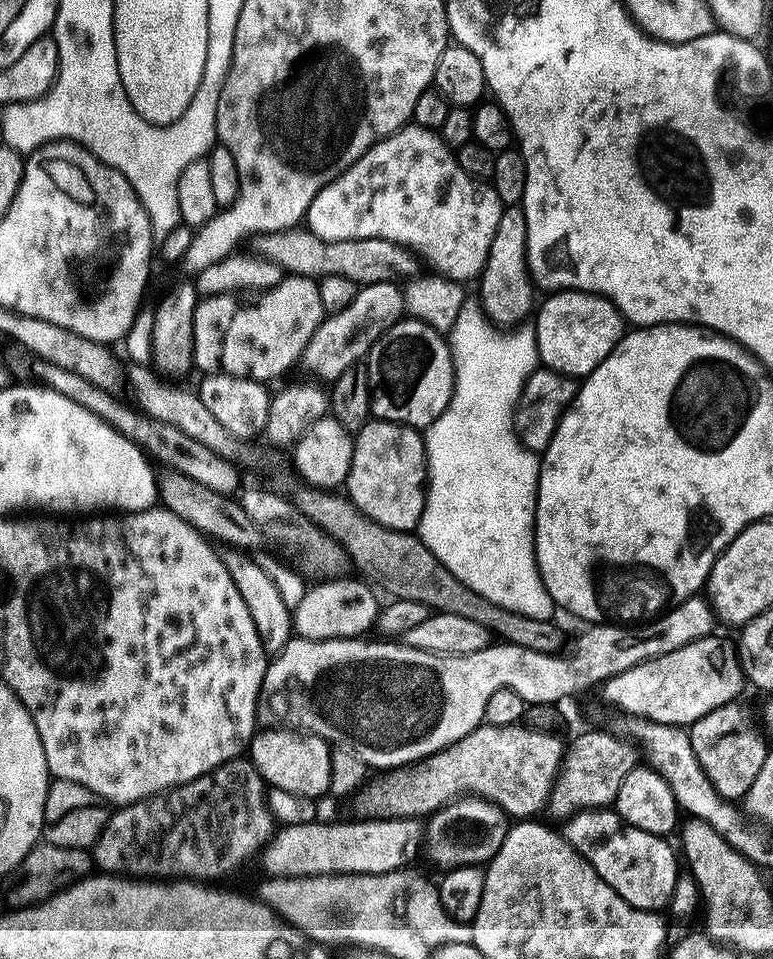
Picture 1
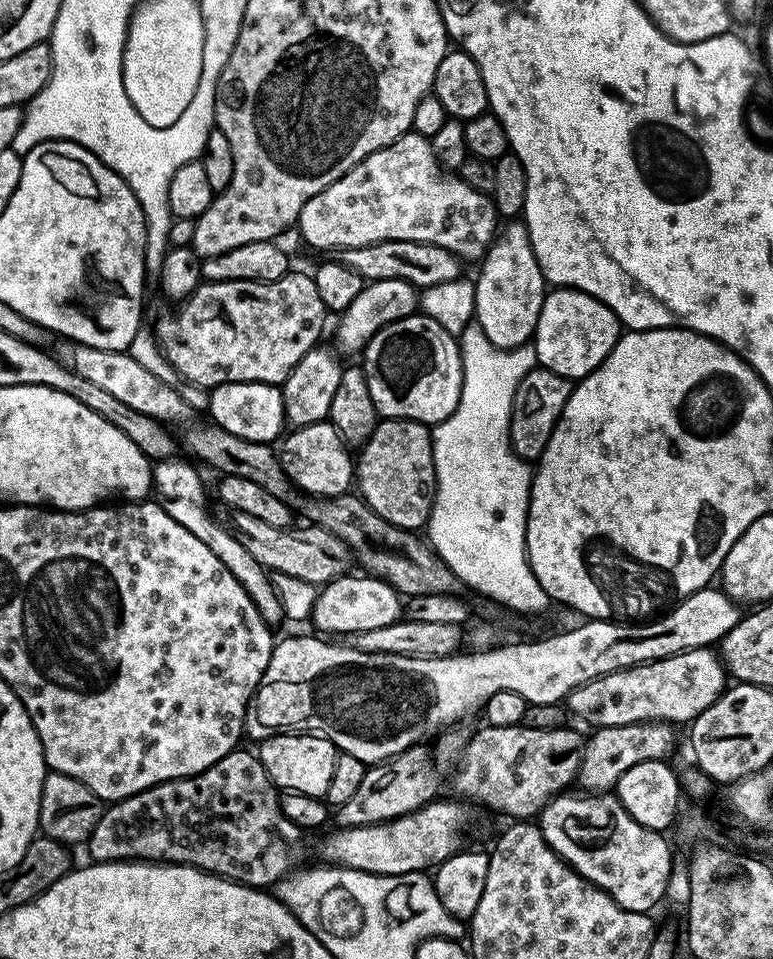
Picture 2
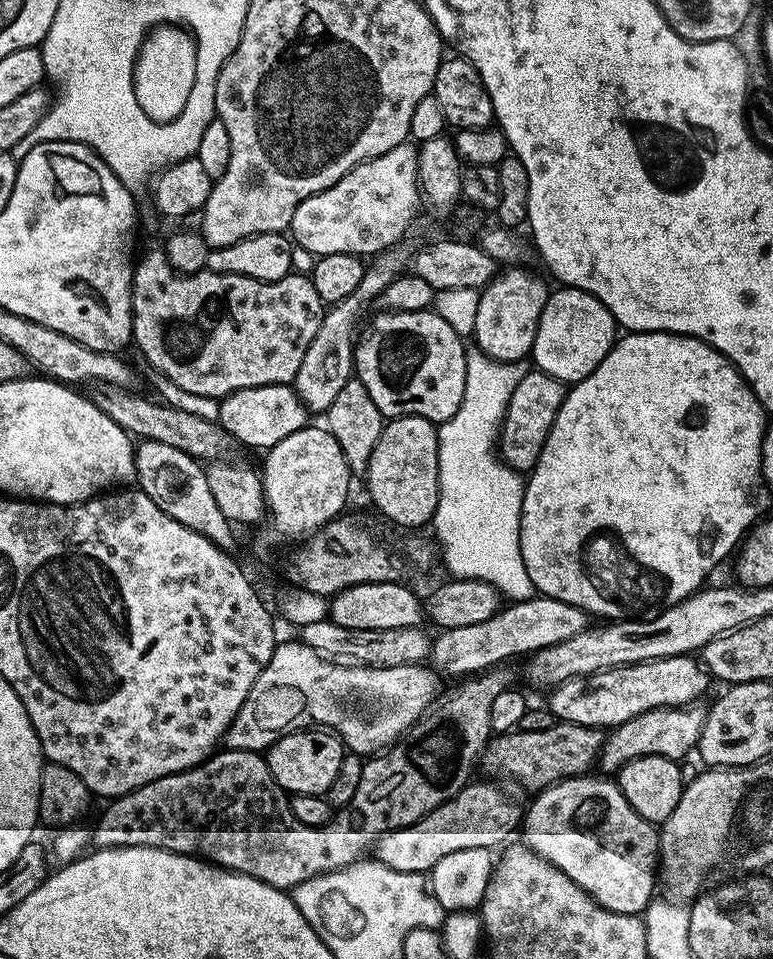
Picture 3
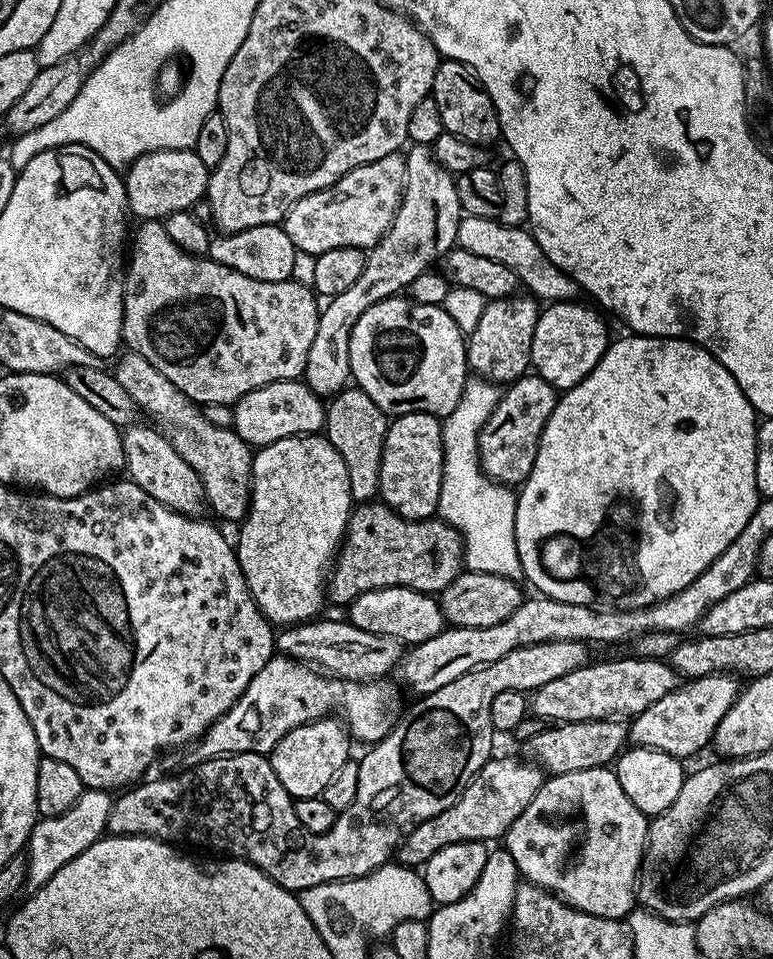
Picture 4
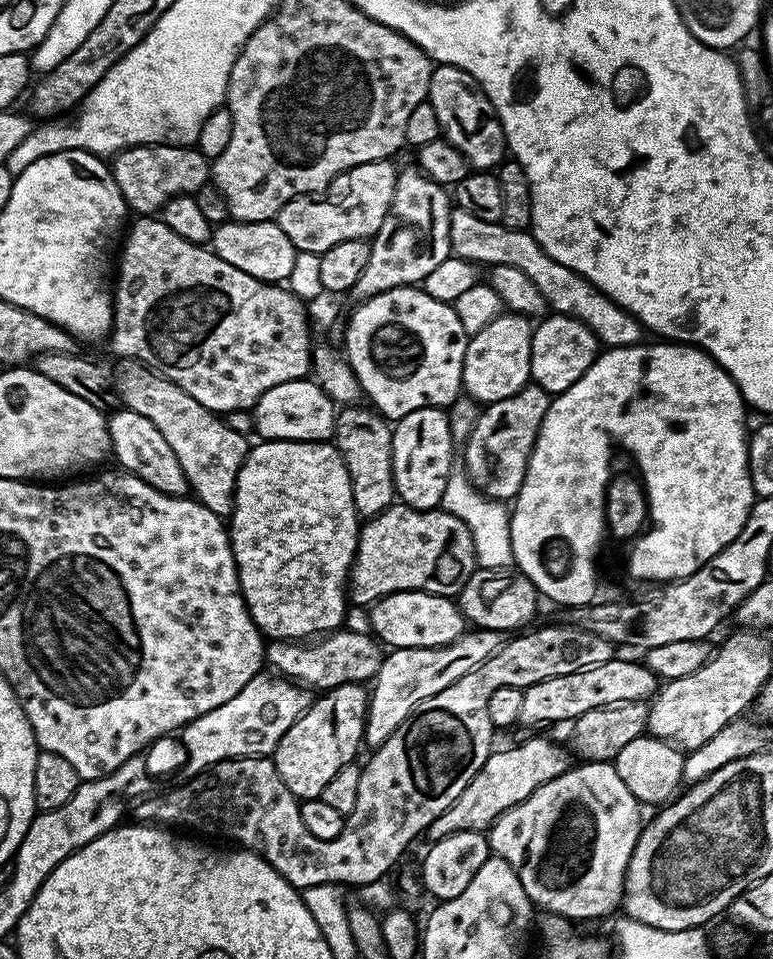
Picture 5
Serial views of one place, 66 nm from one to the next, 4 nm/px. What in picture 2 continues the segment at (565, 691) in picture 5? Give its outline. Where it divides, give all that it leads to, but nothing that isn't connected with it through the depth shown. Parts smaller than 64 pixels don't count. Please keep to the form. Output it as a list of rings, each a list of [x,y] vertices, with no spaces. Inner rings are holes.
[[[691,648],[661,660],[649,660],[646,664],[635,664],[621,672],[611,672],[602,678],[594,678],[575,688],[567,698],[566,707],[580,720],[592,724],[593,729],[610,726],[626,726],[641,722],[671,722],[673,725],[687,725],[695,720],[702,710],[706,710],[721,696],[726,687],[724,661],[712,648]]]

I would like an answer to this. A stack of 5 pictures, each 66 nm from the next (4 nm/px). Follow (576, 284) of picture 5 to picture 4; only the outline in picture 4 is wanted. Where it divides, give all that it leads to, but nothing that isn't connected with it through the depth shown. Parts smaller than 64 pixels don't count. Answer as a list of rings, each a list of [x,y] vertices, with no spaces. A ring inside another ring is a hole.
[[[465,215],[458,226],[456,244],[473,251],[474,254],[481,255],[482,258],[493,259],[494,262],[501,262],[504,266],[509,266],[514,270],[517,281],[523,287],[525,284],[529,288],[525,289],[537,301],[561,304],[563,300],[576,300],[581,295],[582,289],[576,285],[574,278],[558,270],[558,266],[554,266],[554,262],[546,258],[542,246],[538,246],[538,242],[532,237],[527,227],[506,226],[498,218],[491,220]]]

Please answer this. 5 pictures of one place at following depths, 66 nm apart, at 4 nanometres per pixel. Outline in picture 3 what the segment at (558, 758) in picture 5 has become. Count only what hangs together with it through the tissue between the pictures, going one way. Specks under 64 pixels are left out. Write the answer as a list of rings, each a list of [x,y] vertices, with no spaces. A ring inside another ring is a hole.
[[[478,780],[467,784],[462,791],[454,794],[454,798],[442,802],[442,806],[418,822],[381,836],[374,845],[375,859],[382,861],[390,870],[428,874],[434,866],[438,866],[440,859],[446,858],[446,854],[475,848],[496,850],[507,845],[515,837],[512,836],[515,832],[517,835],[525,809],[522,804],[520,808],[519,802],[510,793],[503,792],[499,783]]]

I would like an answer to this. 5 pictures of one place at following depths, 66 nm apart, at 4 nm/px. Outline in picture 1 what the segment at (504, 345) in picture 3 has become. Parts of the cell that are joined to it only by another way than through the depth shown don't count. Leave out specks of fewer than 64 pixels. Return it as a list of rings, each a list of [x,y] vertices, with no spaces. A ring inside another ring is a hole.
[[[507,205],[499,219],[498,230],[486,258],[486,266],[478,277],[478,299],[484,315],[497,326],[516,326],[533,311],[532,292],[534,285],[528,274],[528,227],[521,205]]]

